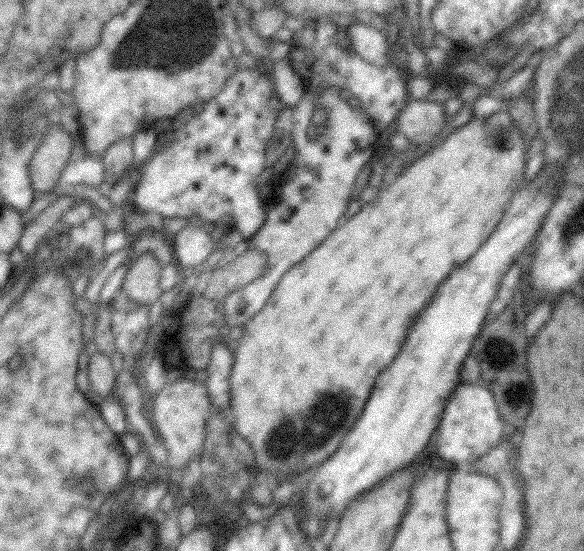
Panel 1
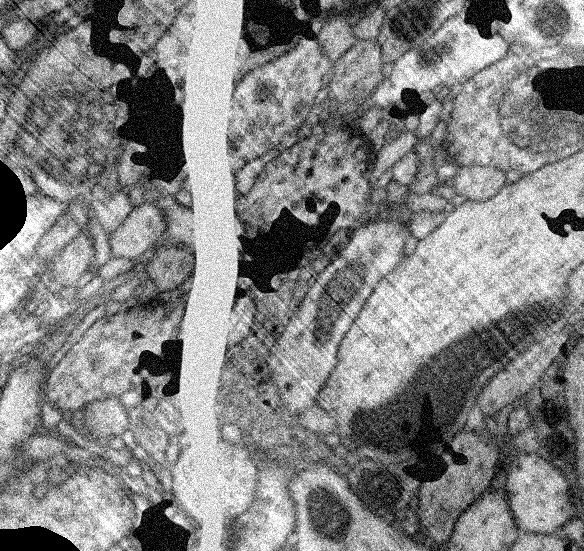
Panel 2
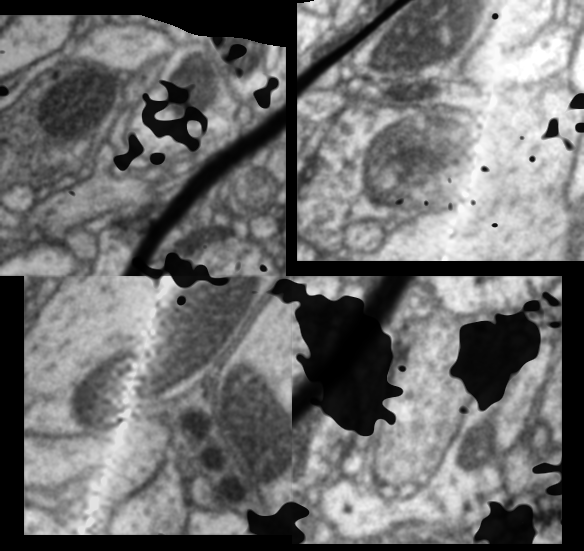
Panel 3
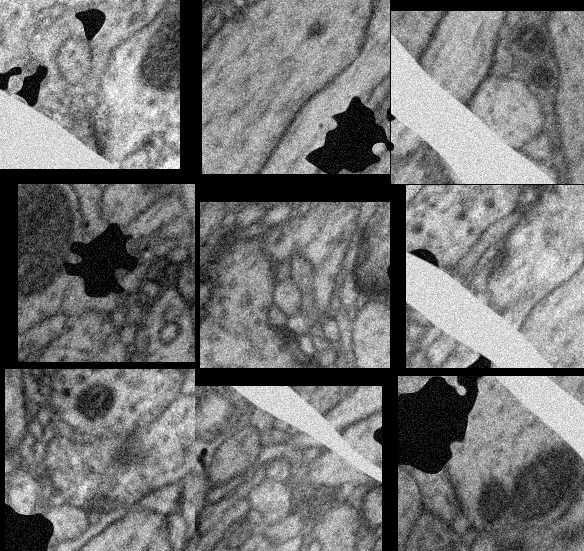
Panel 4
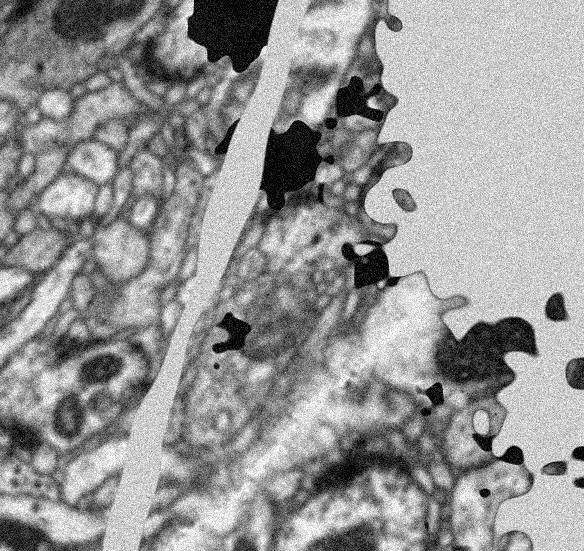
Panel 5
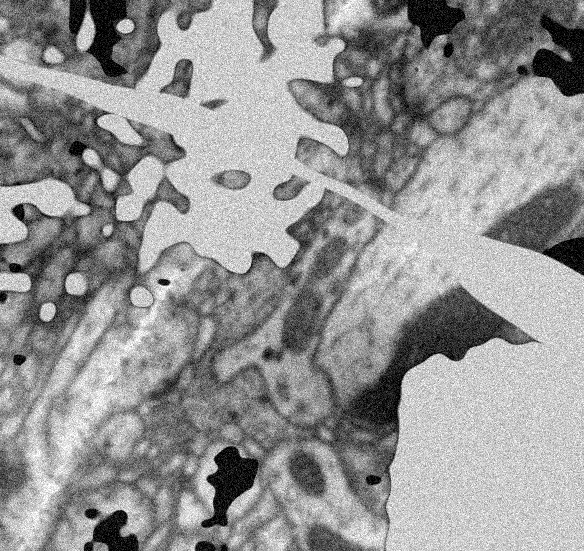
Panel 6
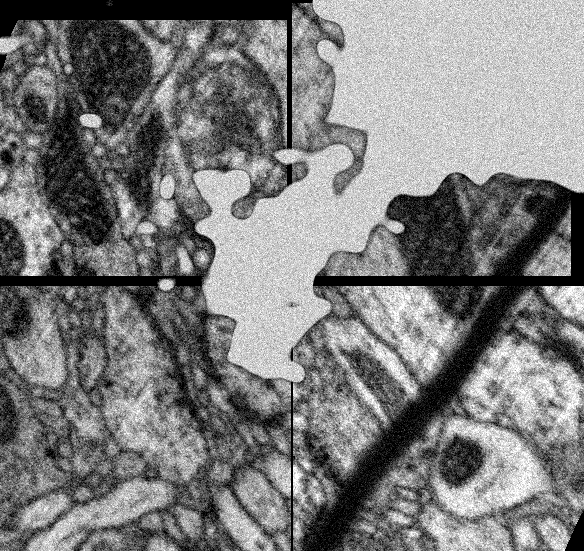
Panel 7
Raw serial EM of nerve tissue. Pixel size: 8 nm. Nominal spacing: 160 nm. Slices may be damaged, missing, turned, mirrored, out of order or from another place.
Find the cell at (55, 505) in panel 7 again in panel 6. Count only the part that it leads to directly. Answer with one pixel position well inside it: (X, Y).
(19, 54)

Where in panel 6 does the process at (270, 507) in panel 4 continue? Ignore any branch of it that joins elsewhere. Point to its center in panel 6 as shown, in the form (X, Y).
(96, 226)

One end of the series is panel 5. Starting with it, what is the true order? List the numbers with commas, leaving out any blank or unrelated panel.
5, 3, 7, 6, 2, 4, 1

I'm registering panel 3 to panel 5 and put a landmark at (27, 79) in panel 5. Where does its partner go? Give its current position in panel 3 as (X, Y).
(6, 174)

